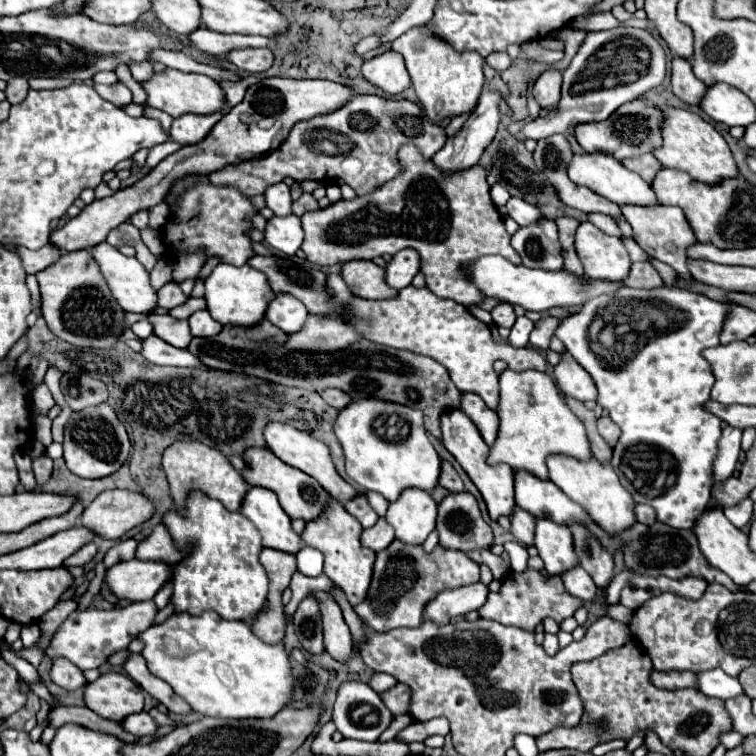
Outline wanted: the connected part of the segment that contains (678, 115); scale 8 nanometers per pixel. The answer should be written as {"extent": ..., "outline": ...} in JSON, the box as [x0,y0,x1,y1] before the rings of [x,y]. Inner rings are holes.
{"extent":[655,108,739,182],"outline":[[[669,108],[663,110],[663,146],[659,150],[655,150],[655,156],[659,158],[659,162],[665,168],[671,170],[681,170],[687,172],[693,180],[699,182],[723,182],[723,180],[731,180],[739,176],[739,168],[733,160],[733,154],[727,146],[727,142],[723,140],[723,136],[703,118],[699,118],[693,112],[687,110],[677,110],[677,108]]]}

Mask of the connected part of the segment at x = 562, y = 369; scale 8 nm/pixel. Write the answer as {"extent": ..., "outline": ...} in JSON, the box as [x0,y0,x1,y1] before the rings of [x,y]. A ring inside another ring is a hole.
{"extent":[555,350,597,402],"outline":[[[563,350],[559,356],[561,356],[561,362],[555,366],[557,388],[565,396],[571,396],[581,402],[595,400],[597,386],[595,386],[593,378],[589,376],[589,372],[579,362],[575,362],[575,358],[567,350]]]}

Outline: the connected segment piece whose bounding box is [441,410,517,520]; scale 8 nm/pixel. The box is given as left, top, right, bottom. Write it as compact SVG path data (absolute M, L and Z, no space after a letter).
M455 410L455 414L443 414L441 430L443 430L443 446L455 456L455 460L461 464L461 468L467 472L467 476L473 480L473 484L481 492L481 496L489 508L491 520L499 520L499 516L511 516L517 506L515 472L511 470L511 466L489 466L485 462L487 454L489 454L489 446L483 442L477 426L461 410Z

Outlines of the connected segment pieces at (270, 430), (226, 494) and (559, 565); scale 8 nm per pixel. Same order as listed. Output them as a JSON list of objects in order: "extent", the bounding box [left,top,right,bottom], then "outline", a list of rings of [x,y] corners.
[{"extent":[263,422,357,502],"outline":[[[269,422],[269,424],[265,426],[265,430],[263,430],[263,436],[265,436],[265,440],[267,440],[267,446],[269,446],[285,464],[291,464],[293,468],[299,468],[299,470],[303,470],[305,474],[313,474],[315,480],[317,480],[325,490],[329,490],[329,494],[335,496],[335,500],[345,502],[345,500],[349,500],[349,498],[353,498],[353,496],[357,494],[357,490],[353,490],[353,486],[349,486],[349,484],[337,474],[337,470],[335,470],[335,466],[333,466],[333,462],[331,462],[331,456],[329,456],[329,448],[327,448],[323,442],[311,438],[307,432],[301,432],[301,430],[289,426],[289,424],[283,424],[283,422]]]},{"extent":[163,440,249,512],"outline":[[[177,440],[177,442],[173,442],[163,454],[163,468],[167,472],[167,482],[171,488],[173,502],[179,510],[183,510],[183,500],[185,500],[185,494],[189,490],[201,490],[209,498],[219,500],[227,510],[235,512],[235,510],[239,510],[239,502],[243,500],[243,494],[249,490],[249,484],[245,482],[241,472],[237,472],[231,466],[229,458],[215,448],[205,446],[199,440]]]},{"extent":[535,518,579,574],"outline":[[[547,518],[537,520],[535,548],[539,550],[539,558],[543,560],[547,574],[563,574],[579,566],[571,530]]]}]

